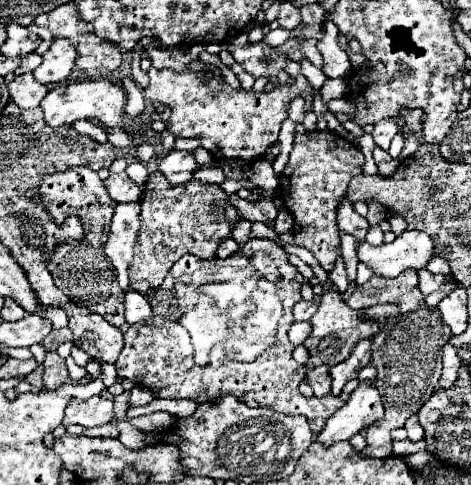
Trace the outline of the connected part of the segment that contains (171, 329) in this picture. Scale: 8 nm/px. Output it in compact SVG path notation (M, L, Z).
M250 239L234 257L212 257L210 261L202 261L194 255L186 255L176 261L162 285L148 297L152 319L136 323L124 333L126 345L114 363L118 377L152 389L154 397L160 399L208 401L234 395L250 407L270 407L286 415L306 415L312 421L312 431L318 435L328 417L344 405L344 399L334 395L306 399L298 391L306 367L292 359L294 345L288 341L288 329L294 323L292 307L302 299L300 281L304 283L304 277L300 277L298 269L290 265L286 257L284 249L274 241Z

